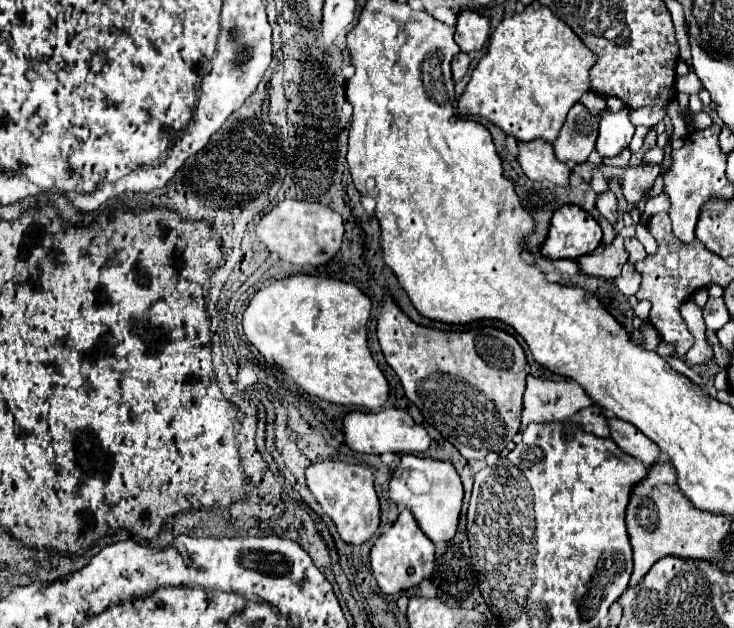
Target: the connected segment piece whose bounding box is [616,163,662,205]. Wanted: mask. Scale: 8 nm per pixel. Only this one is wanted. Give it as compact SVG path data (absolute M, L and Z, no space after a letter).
M640 163L636 167L628 167L624 171L624 175L620 175L616 181L622 187L624 199L630 205L638 205L640 199L648 193L648 189L654 185L658 173L660 173L660 165L656 163Z

